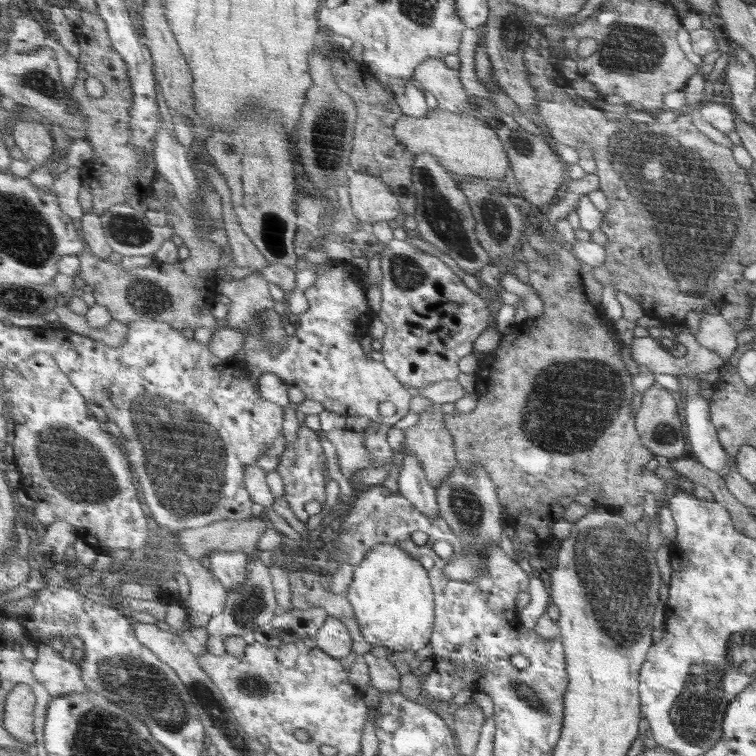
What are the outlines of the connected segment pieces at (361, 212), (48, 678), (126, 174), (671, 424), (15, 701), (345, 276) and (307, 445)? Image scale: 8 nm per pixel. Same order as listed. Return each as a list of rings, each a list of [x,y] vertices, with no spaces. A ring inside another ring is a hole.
[[[351,172],[348,196],[353,215],[362,225],[394,220],[400,212],[397,195],[389,189],[384,179],[367,172]]]
[[[46,643],[37,654],[32,672],[53,698],[90,689],[83,679],[80,665],[74,663],[67,653],[56,651],[53,645]]]
[[[83,10],[83,25],[77,27],[75,32],[77,36],[82,38],[81,46],[86,51],[86,62],[80,62],[80,76],[74,90],[75,100],[79,102],[79,107],[83,114],[89,118],[89,138],[94,148],[94,156],[84,166],[83,188],[90,188],[95,196],[95,212],[99,215],[112,210],[117,204],[126,203],[130,198],[153,199],[154,196],[154,180],[159,174],[157,159],[154,157],[145,157],[132,142],[133,128],[131,127],[131,110],[135,103],[135,90],[130,74],[129,63],[120,54],[114,46],[113,40],[109,34],[109,24],[100,14],[94,14]],[[94,76],[105,85],[105,93],[101,98],[93,98],[88,93],[86,82],[88,78]]]
[[[656,382],[643,393],[641,407],[635,414],[641,442],[663,461],[678,458],[686,450],[686,438],[684,438],[682,420],[678,416],[674,396],[668,392],[668,389]]]
[[[22,683],[9,694],[5,726],[18,740],[24,744],[36,743],[36,694],[30,685]]]
[[[328,258],[324,264],[314,265],[309,268],[311,273],[319,274],[313,280],[314,286],[310,286],[303,294],[309,304],[308,310],[298,316],[300,327],[296,328],[295,334],[289,336],[289,340],[276,351],[258,352],[257,350],[246,350],[245,364],[259,368],[264,373],[272,373],[279,376],[288,386],[297,386],[306,399],[312,399],[322,404],[325,410],[348,410],[338,412],[338,414],[348,414],[354,416],[367,416],[370,420],[379,424],[387,424],[391,427],[401,418],[408,414],[409,402],[417,396],[417,391],[404,386],[396,375],[386,369],[383,363],[366,364],[368,356],[360,348],[360,338],[366,334],[366,324],[370,318],[370,308],[366,304],[364,296],[364,286],[358,280],[358,269],[351,262],[346,262],[334,258]],[[382,402],[392,402],[396,406],[395,414],[383,416],[378,411],[378,406]]]
[[[306,425],[301,426],[297,432],[297,439],[290,448],[284,449],[279,465],[275,468],[283,480],[285,501],[290,505],[294,516],[304,524],[309,520],[304,505],[311,500],[324,504],[326,500],[326,492],[324,492],[324,462],[326,462],[326,458],[324,458],[320,442],[321,439],[318,438],[314,430]]]

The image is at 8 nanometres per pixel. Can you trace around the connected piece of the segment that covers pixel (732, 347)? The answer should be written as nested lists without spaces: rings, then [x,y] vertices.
[[[718,310],[711,313],[702,311],[700,314],[700,329],[694,334],[698,344],[708,350],[715,350],[725,361],[729,361],[739,345],[735,331]]]

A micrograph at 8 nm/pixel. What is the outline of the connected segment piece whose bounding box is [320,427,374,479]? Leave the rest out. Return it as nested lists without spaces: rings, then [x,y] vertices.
[[[343,427],[327,432],[320,431],[324,438],[335,446],[340,470],[348,479],[351,479],[357,470],[371,466],[370,455],[363,443],[368,431],[374,430],[368,428],[363,432],[356,432]]]

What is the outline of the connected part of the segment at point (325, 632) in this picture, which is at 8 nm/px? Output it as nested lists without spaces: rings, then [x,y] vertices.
[[[333,616],[324,621],[314,639],[318,647],[335,659],[344,658],[351,652],[353,637],[345,623]]]

